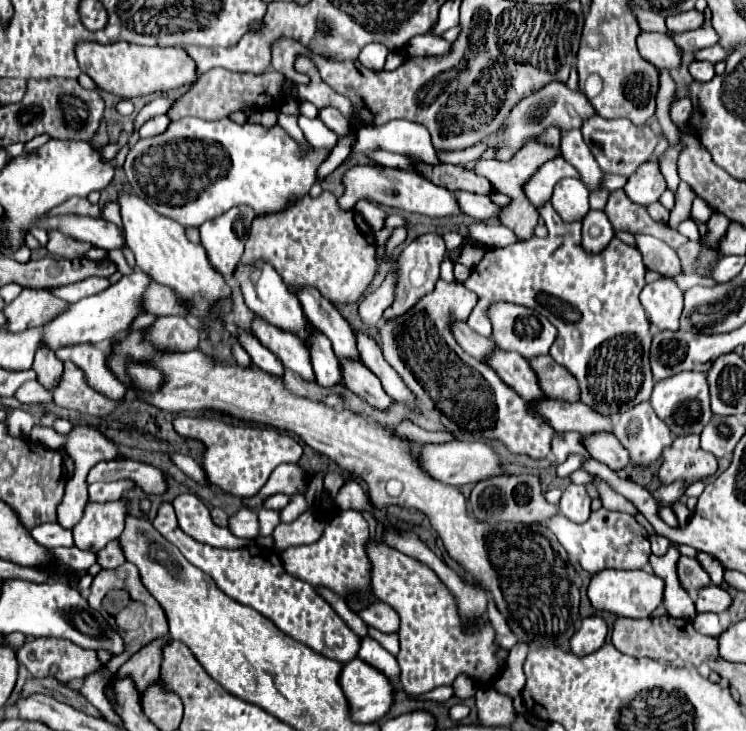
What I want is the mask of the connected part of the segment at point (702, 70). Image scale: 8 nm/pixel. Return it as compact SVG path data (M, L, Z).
M691 62L689 64L689 74L697 82L709 82L715 76L715 70L713 70L713 64L709 64L709 62Z

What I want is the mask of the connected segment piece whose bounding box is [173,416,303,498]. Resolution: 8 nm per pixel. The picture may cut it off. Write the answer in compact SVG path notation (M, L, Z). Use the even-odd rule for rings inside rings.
M185 416L175 418L173 428L183 438L203 442L205 454L201 460L201 468L205 470L209 484L237 498L255 496L261 490L261 486L267 482L269 474L279 464L297 462L303 454L303 448L297 440L289 436L281 436L275 428L231 426L215 418L185 418Z

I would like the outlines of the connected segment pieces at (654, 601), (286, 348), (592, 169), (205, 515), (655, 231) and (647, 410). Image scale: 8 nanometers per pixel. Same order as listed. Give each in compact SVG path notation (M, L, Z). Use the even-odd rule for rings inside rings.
M609 570L593 576L589 584L589 600L595 610L613 612L623 618L649 618L653 610L663 602L665 582L643 570Z
M261 316L253 318L251 332L261 340L261 344L265 348L269 348L283 362L283 366L301 374L305 380L315 378L313 368L309 364L309 352L299 336L293 336L291 332L285 332L285 330L265 322Z
M561 130L559 148L563 152L563 158L579 170L583 184L589 190L599 190L603 172L601 172L601 168L597 168L597 162L593 158L589 146L583 142L581 132L579 130Z
M181 494L173 500L175 514L181 530L201 544L211 544L217 548L236 549L251 545L251 540L237 538L228 528L219 528L213 524L207 506L191 494Z
M615 190L609 196L609 206L605 206L605 214L609 210L609 220L615 230L625 230L631 234L651 234L671 248L679 248L683 242L687 242L685 236L681 236L677 230L671 230L665 224L659 224L649 218L645 206L637 206L631 200L627 200L623 190Z
M649 402L621 414L613 434L629 452L633 468L653 466L661 458L663 450L673 442L669 428L657 418Z

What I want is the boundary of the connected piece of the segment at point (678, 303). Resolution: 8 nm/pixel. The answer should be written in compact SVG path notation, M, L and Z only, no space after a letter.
M671 278L647 284L641 292L641 304L655 332L679 330L679 316L683 310L683 292Z

